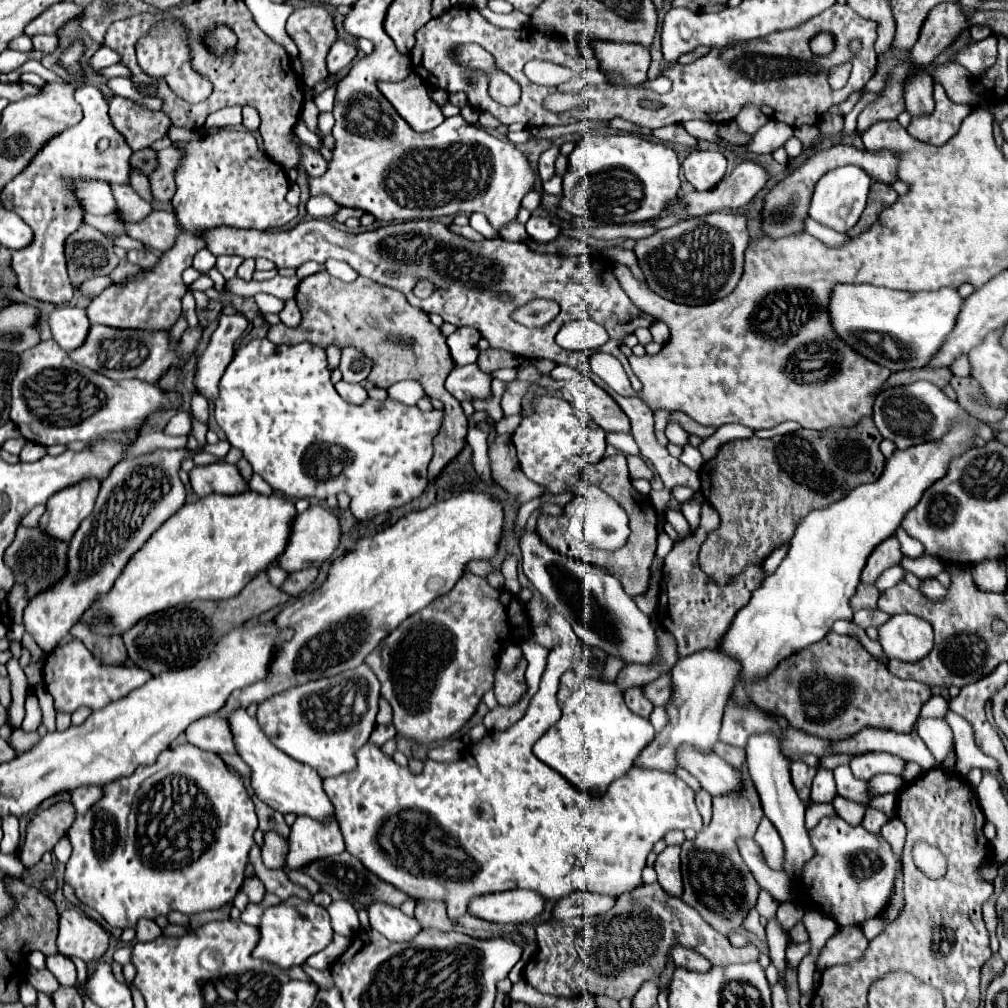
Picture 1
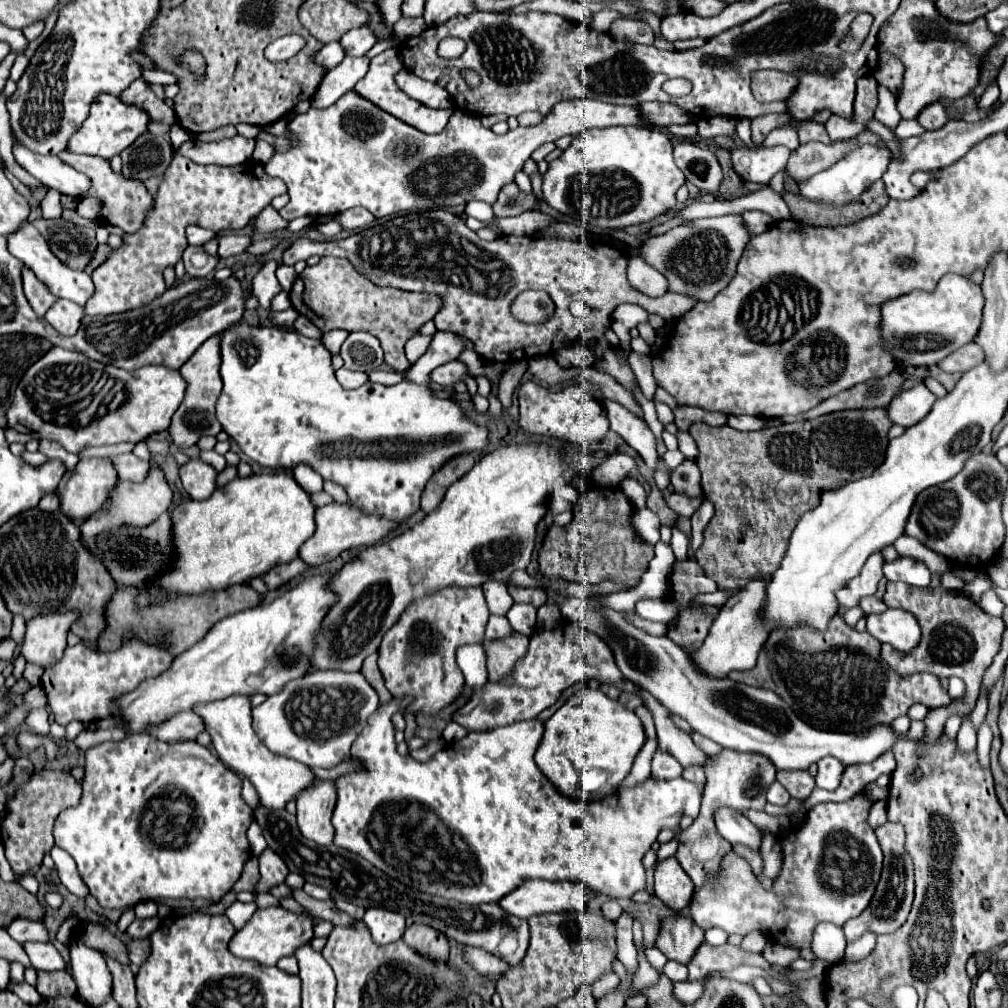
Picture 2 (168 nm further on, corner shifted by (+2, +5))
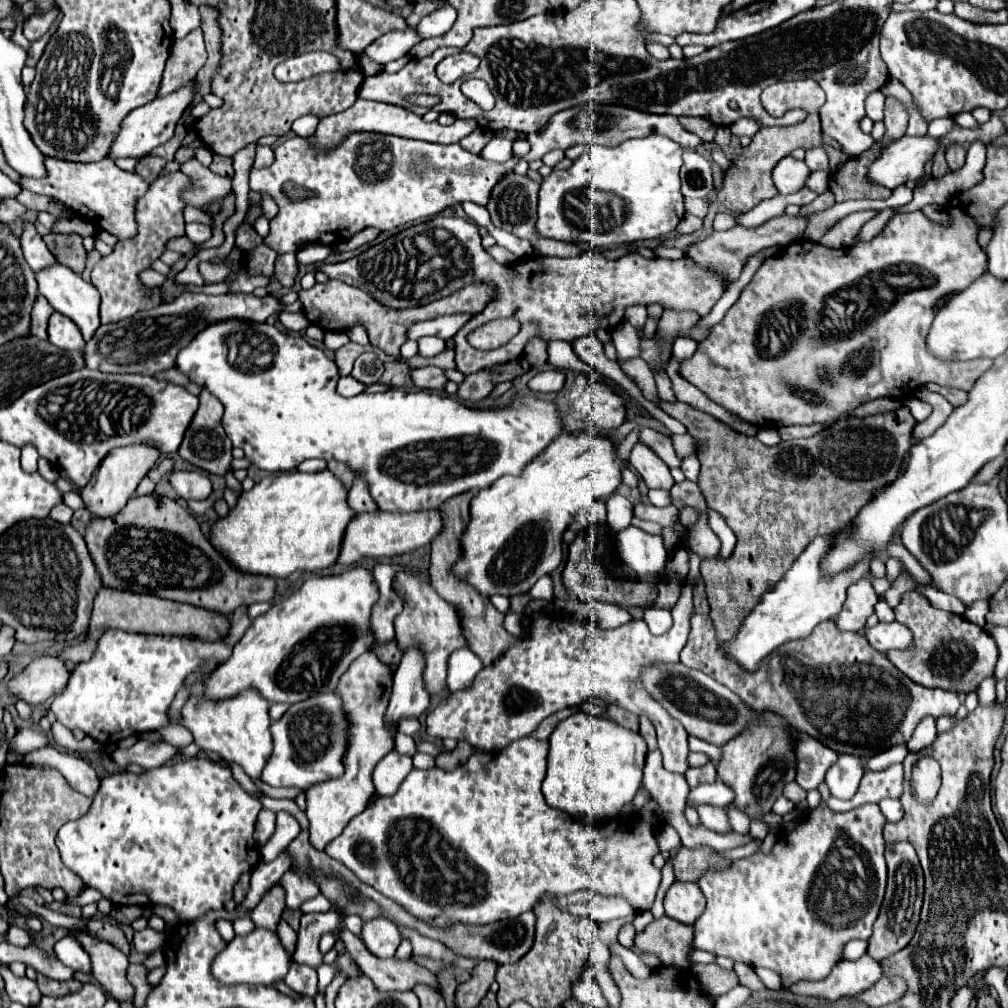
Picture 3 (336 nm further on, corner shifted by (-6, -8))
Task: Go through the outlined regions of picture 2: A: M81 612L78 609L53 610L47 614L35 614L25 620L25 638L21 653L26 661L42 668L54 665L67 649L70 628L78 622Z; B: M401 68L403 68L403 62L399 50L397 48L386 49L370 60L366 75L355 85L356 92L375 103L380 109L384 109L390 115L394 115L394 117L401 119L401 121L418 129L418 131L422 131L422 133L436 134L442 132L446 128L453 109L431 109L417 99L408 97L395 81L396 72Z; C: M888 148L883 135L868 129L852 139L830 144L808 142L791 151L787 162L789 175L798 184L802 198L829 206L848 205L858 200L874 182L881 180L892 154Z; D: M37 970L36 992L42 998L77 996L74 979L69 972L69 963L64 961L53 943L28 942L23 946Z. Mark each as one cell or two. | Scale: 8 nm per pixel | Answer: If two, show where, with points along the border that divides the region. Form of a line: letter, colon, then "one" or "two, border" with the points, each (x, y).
A: one
B: one
C: two, border (886, 145), (863, 144), (827, 168), (816, 172), (798, 184)
D: two, border (37, 970), (46, 970), (48, 972), (68, 970)

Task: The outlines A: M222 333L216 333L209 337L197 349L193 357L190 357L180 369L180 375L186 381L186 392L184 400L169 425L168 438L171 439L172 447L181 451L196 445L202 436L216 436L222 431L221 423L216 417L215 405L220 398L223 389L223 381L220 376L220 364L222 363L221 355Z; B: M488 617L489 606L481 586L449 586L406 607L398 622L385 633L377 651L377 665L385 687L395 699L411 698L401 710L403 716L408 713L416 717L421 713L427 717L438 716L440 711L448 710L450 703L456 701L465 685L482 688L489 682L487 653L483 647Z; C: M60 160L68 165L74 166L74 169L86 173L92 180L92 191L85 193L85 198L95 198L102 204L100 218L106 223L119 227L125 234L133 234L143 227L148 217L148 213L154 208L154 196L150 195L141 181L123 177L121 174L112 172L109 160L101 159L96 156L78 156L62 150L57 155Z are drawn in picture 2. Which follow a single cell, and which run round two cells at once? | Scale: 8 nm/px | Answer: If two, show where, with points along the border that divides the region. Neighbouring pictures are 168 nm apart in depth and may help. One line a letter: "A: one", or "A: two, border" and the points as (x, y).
A: one
B: two, border (482, 644), (469, 643), (462, 645), (455, 653), (455, 661), (461, 670), (465, 684)
C: one

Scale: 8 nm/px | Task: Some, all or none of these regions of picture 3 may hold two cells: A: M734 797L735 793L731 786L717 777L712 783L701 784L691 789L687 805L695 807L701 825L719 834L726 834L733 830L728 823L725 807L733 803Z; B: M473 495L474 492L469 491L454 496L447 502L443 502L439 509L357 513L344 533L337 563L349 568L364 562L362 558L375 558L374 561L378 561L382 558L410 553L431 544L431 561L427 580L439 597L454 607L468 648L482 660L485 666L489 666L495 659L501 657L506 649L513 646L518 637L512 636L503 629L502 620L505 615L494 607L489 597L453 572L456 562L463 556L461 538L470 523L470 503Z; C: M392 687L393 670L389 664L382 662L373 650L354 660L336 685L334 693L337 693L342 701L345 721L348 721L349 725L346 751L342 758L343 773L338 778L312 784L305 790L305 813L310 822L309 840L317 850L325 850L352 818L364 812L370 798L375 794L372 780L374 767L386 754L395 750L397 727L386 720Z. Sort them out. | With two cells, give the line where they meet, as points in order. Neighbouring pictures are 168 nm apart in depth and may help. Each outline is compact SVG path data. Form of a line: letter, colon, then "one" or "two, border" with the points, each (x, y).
A: two, border (694, 806), (704, 803), (724, 807)
B: two, border (439, 508), (444, 523), (441, 531), (431, 543)
C: one

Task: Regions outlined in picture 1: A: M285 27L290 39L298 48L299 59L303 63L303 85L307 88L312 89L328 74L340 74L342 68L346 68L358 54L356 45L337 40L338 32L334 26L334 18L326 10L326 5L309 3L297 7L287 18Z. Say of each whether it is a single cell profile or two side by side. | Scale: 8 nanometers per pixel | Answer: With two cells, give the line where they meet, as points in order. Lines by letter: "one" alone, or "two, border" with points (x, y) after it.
A: two, border (337, 40), (329, 48), (325, 58), (325, 65), (329, 73)

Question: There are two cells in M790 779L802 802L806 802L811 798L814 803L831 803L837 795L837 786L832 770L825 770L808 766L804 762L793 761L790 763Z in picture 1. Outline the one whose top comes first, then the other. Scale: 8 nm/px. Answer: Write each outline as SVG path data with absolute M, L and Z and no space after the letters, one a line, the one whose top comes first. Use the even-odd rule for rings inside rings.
M793 761L790 763L790 779L802 802L811 798L811 784L817 772L818 767L808 766L804 762Z
M818 768L811 784L811 800L814 803L831 803L837 795L837 786L832 770Z

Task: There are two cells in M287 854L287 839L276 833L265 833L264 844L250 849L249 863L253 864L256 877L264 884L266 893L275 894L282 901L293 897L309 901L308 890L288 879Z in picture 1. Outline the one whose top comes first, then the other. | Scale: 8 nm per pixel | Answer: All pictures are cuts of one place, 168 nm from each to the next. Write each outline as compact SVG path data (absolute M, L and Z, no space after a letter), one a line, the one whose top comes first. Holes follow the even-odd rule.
M265 833L264 844L261 846L261 859L269 869L287 871L287 854L289 843L276 833Z
M255 845L250 849L249 863L253 864L256 877L264 884L266 893L275 894L282 901L293 897L309 901L308 890L289 880L287 871L264 866L261 859L261 847Z

